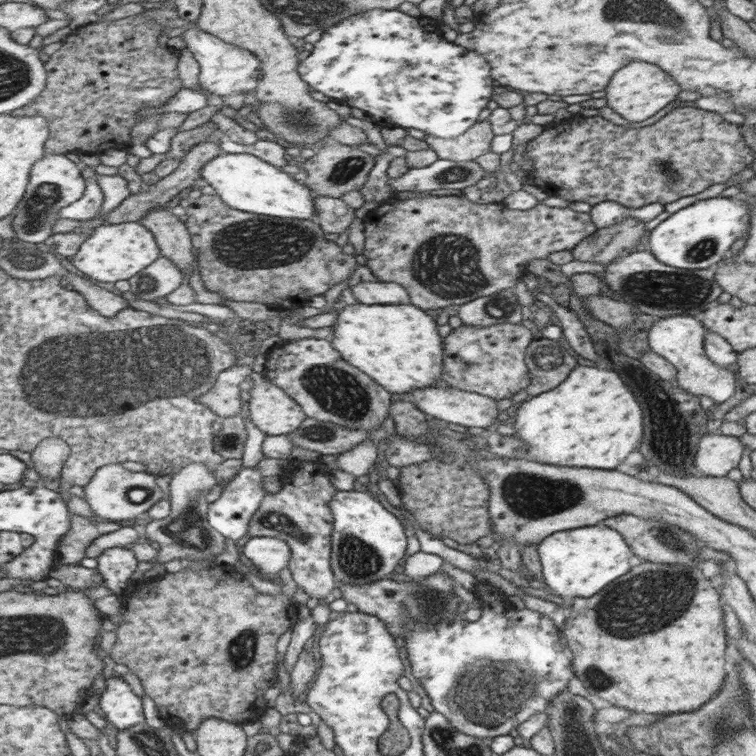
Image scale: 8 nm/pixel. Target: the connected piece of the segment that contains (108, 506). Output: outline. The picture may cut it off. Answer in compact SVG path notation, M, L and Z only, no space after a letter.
M121 463L103 466L84 488L84 499L95 514L107 521L135 520L139 514L148 510L159 500L165 498L157 485L157 478L148 470L133 472L123 468Z

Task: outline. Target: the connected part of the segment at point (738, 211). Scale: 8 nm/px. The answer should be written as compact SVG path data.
M716 196L695 201L659 222L648 234L647 251L657 263L684 270L712 268L727 257L735 240L750 228L747 202L737 197Z

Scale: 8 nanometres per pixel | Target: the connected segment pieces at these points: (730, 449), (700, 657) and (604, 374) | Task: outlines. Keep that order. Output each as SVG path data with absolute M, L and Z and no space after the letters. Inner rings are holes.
M703 433L697 441L693 466L705 477L726 476L740 460L743 445L735 436Z
M644 562L631 567L629 574L619 578L619 582L611 582L611 586L595 594L595 598L570 600L575 604L567 610L569 616L563 622L561 633L568 650L575 654L575 676L585 686L585 692L613 706L649 714L687 712L707 702L725 678L725 630L717 592L703 586L703 580L697 566ZM663 576L675 590L663 590Z
M593 364L575 365L569 376L549 392L529 398L522 402L515 410L513 435L519 437L527 445L527 460L538 463L571 467L599 468L611 470L625 460L629 452L635 450L641 438L641 408L631 396L629 388L621 382L617 372L613 370L599 370Z

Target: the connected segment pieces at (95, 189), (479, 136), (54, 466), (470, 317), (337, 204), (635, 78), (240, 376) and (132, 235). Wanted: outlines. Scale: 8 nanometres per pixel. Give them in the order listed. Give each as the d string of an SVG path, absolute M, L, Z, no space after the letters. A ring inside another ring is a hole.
M96 173L87 179L87 192L79 199L79 202L59 209L58 216L60 218L89 220L99 216L103 201L105 201L105 194L97 178L98 174Z
M487 119L475 122L465 133L458 137L441 138L426 134L424 141L435 152L438 159L450 161L473 161L481 154L491 152L490 141L494 132Z
M53 437L42 442L37 449L31 453L34 469L41 476L42 485L44 481L58 480L62 476L62 470L70 460L73 448L66 439Z
M513 288L501 290L460 304L456 318L460 319L461 325L471 327L494 326L501 322L518 324L521 321L521 305L512 292Z
M314 197L315 214L311 218L326 233L341 234L355 217L355 209L339 198Z
M631 61L614 73L604 89L607 106L627 122L641 122L655 112L659 112L665 104L669 104L682 87L666 71L649 62Z
M235 365L222 370L217 376L214 387L201 398L210 410L218 414L221 419L237 415L241 410L241 396L239 396L239 382L245 380L245 376L253 374L251 366Z
M142 222L101 224L79 248L73 257L73 265L91 280L115 283L133 278L160 257L162 250L158 246L158 239Z

